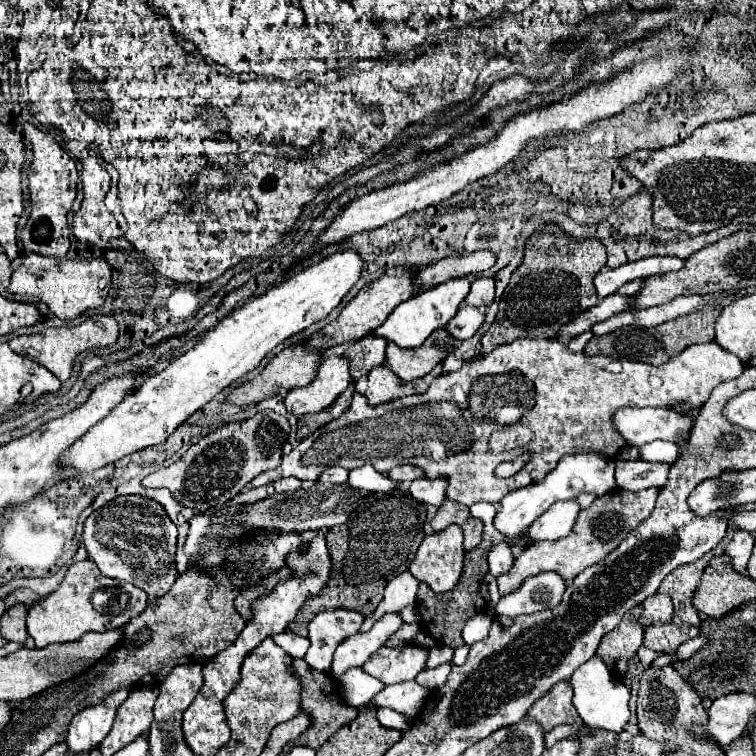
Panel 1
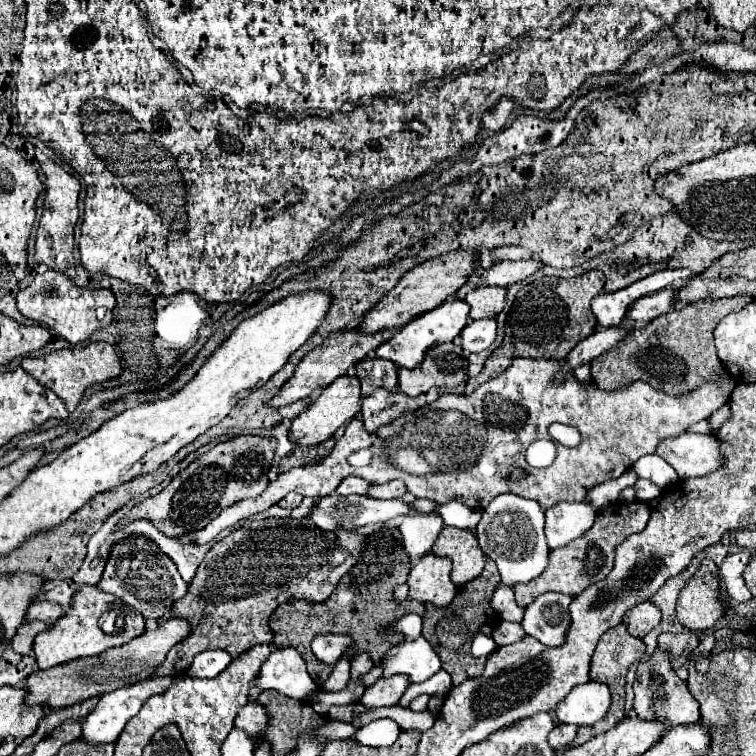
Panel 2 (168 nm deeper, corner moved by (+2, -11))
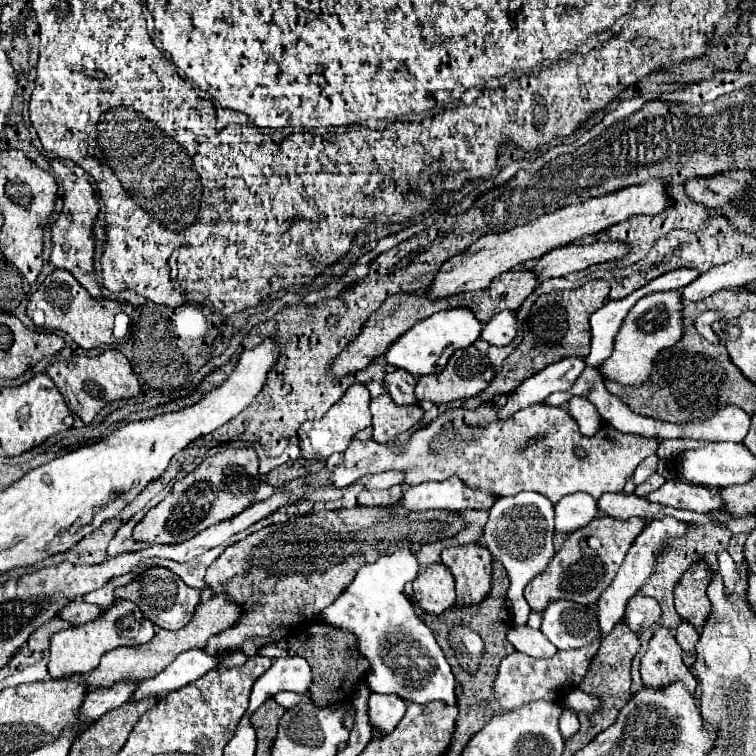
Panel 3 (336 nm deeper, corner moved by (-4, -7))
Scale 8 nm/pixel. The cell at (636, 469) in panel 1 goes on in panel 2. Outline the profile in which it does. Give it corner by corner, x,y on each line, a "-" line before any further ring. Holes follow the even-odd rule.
638,479
638,483
634,485
634,489
636,489
636,497
638,497
638,499
654,501
654,499
660,497
660,489
658,489
658,485
650,483
648,479

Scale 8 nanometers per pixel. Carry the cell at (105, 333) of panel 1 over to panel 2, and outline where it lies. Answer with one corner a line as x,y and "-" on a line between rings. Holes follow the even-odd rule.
90,343
84,349
60,349
60,351
52,351
48,355
42,357
26,357
22,359
22,369
26,369
32,377
38,379
38,383
46,385
48,389
52,389
66,405
66,409
72,413
76,409
76,405
80,403
84,391
92,385
102,385
104,381
116,379
122,373
122,365
120,359
114,351
112,345
108,343

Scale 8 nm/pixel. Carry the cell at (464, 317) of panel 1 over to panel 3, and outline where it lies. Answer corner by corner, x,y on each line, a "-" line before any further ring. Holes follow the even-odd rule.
502,311
496,313
488,323
482,325
480,339
490,343
490,345
508,345
516,335
516,319
512,311

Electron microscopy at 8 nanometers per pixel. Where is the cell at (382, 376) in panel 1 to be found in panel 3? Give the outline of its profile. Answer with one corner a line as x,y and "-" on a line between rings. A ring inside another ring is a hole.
382,393
370,401
372,411
372,427
378,443
394,441
398,435
412,429
424,415
420,405
396,405
392,403
388,393

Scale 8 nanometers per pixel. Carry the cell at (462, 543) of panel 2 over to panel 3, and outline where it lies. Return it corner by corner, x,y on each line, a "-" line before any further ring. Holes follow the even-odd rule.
478,543
442,549
442,561
456,579
456,605
480,603
490,591
492,555

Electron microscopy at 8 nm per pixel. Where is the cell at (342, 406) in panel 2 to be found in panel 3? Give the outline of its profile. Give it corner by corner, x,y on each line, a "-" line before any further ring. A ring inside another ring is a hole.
356,383
356,385
348,387
344,397
336,405
332,405
322,419
302,423
298,429
298,439
300,439
300,451
302,451
304,459
326,459
336,451
344,451
348,447
348,443
352,441
352,437
360,429
366,429
370,425
368,403
370,403
368,389
360,383

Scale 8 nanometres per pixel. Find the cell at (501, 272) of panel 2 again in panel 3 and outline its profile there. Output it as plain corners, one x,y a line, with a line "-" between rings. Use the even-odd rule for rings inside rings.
612,239
570,243
570,245
564,245
564,247
544,253
542,257
532,261
532,267
526,267
526,269
536,273
542,279
564,277
566,273
582,271
594,263
622,257
622,255
626,255
626,249
628,247
624,247
622,243
616,243

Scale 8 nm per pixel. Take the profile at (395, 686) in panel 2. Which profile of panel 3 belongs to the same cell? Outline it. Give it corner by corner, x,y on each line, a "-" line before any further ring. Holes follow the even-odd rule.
372,693
370,695
370,719
372,725
378,727
384,733
394,731
396,723
404,717
406,713
406,701
398,695
380,695

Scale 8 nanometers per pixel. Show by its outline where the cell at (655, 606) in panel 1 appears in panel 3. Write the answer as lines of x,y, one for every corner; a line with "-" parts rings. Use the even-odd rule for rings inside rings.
634,595
626,605
626,623
634,633
642,633
658,623
662,611
656,599
646,595

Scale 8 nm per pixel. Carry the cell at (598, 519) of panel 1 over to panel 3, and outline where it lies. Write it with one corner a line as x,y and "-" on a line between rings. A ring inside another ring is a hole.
606,515
596,517
592,523
588,523
588,527
570,533
560,551
556,551
552,563
548,565
548,571
540,573
536,579
532,579
532,583
528,583
524,591
528,605
538,613
544,611
548,599
572,599
580,605
592,605
600,597
600,593
612,583
624,561
626,551
644,527
646,519
642,517
630,517
622,521
-
590,537
594,537
598,543
590,543

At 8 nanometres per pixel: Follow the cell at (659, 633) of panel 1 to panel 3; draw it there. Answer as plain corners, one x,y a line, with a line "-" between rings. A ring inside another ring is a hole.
682,621
680,623
680,627
676,627
674,629
674,637
676,637
676,641
678,641
678,645
682,647
682,651
686,653
686,663
688,665
692,665
694,663
694,647
696,647
696,643
698,643
698,639
700,639
700,633
690,625
690,623
686,623
686,621

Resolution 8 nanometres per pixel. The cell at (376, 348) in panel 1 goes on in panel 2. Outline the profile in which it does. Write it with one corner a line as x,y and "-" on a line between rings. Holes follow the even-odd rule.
364,359
356,365
356,375
362,385
362,395
370,395
376,387
384,387
386,391
394,393
398,385
398,371
396,365
386,359

